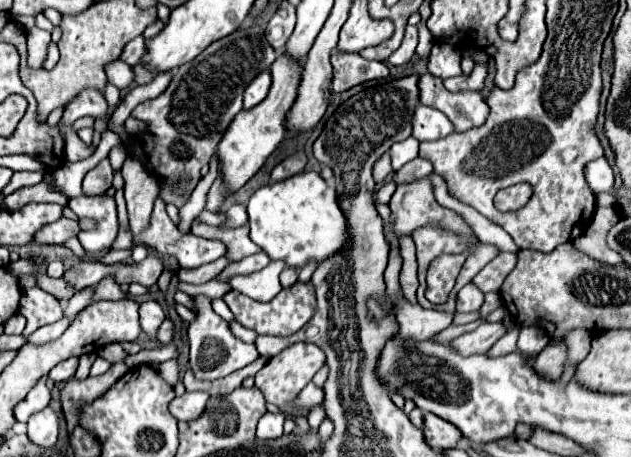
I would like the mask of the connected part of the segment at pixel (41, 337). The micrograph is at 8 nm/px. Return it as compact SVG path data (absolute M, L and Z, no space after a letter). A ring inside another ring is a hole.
M63 316L59 322L55 322L55 324L47 326L47 328L39 328L35 334L31 334L31 336L29 336L29 342L33 342L33 344L51 342L51 340L59 338L59 336L65 332L65 328L67 328L69 324L71 324L71 320L69 320L67 316Z

